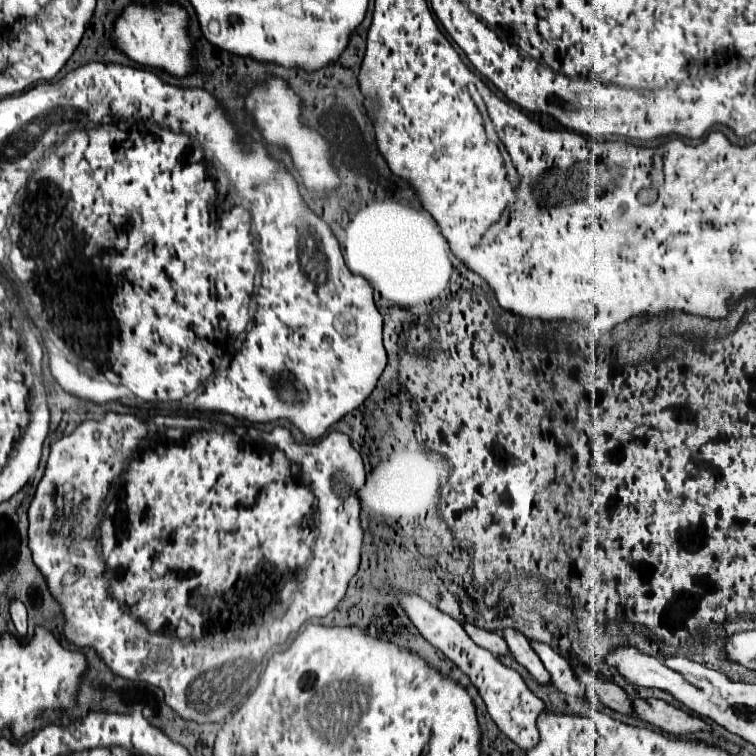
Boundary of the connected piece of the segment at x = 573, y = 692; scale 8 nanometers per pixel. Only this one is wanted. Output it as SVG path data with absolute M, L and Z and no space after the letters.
M531 642L531 646L535 646L535 652L539 654L539 658L543 658L543 664L547 666L547 670L551 672L553 678L553 686L559 688L561 692L569 694L569 696L579 696L585 698L585 686L577 680L571 664L567 658L563 658L559 652L555 652L551 646L541 644L541 642Z

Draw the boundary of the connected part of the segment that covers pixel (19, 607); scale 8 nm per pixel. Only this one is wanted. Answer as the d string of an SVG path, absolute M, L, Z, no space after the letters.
M11 600L11 618L19 636L27 634L27 610L19 600Z

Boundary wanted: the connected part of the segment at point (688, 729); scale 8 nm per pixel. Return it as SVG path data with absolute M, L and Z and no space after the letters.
M635 698L633 702L635 702L635 718L645 720L673 736L685 736L685 734L695 734L695 732L713 732L713 726L707 720L703 720L697 714L675 708L675 706L667 704L665 700Z

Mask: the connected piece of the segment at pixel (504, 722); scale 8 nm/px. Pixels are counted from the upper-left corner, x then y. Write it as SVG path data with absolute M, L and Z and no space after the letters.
M397 594L405 612L409 614L411 622L415 624L415 628L439 650L443 650L443 654L447 654L447 658L451 662L455 662L471 680L471 684L477 688L479 696L483 698L489 716L495 720L495 724L499 726L499 730L509 736L519 748L523 750L531 750L537 742L539 742L539 730L537 730L537 718L547 712L545 702L541 702L525 684L525 680L519 676L519 672L515 672L513 668L503 666L497 656L493 656L491 652L487 652L485 648L477 646L469 634L463 630L463 626L453 620L451 616L447 616L445 612L441 612L439 608L431 606L429 602L425 602L423 598L415 596L415 594Z

